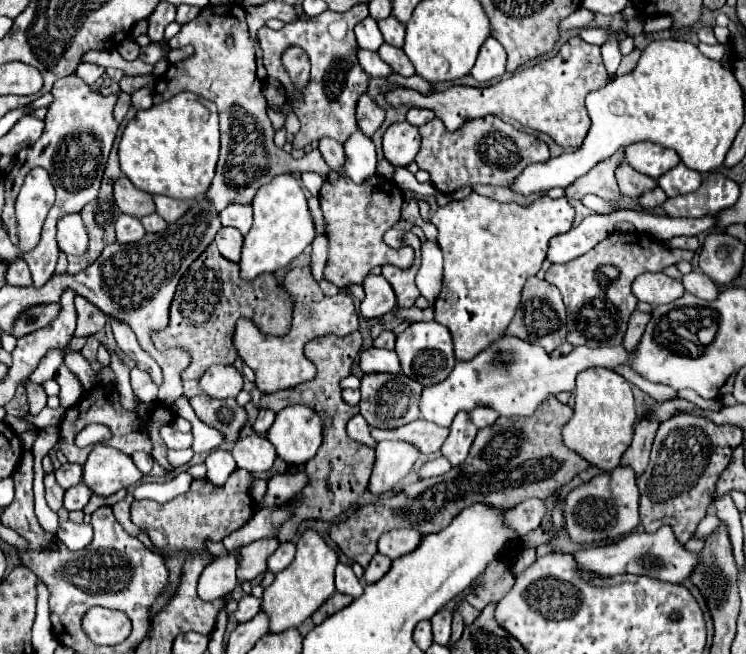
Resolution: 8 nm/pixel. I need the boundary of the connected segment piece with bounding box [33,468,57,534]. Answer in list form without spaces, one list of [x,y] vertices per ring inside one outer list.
[[[43,468],[35,470],[35,484],[33,484],[33,488],[35,488],[35,514],[37,514],[39,524],[43,526],[43,530],[55,534],[55,530],[57,530],[57,514],[55,514],[55,512],[47,506],[47,502],[45,502],[43,476],[45,476]]]

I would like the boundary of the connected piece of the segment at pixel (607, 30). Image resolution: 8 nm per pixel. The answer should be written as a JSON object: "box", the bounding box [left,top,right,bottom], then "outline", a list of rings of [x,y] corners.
{"box":[581,26,613,46],"outline":[[[605,26],[605,28],[585,28],[581,30],[581,36],[587,44],[595,44],[595,46],[601,46],[607,42],[607,38],[611,36],[613,28],[611,26]]]}

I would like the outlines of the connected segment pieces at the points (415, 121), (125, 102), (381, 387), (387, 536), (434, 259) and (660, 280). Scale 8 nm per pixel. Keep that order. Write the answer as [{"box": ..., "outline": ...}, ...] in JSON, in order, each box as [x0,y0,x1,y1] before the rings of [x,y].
[{"box":[407,108,435,126],"outline":[[[411,108],[407,112],[407,122],[413,124],[413,126],[421,126],[421,124],[433,120],[433,118],[435,118],[433,110],[427,110],[427,108]]]},{"box":[115,88,129,120],"outline":[[[117,88],[117,92],[119,94],[119,102],[117,102],[117,106],[115,106],[115,120],[123,120],[125,118],[125,114],[127,114],[127,110],[129,110],[129,94],[125,94],[125,92],[119,90]]]},{"box":[361,374,423,428],"outline":[[[365,374],[361,378],[361,416],[371,428],[401,428],[419,418],[419,396],[423,386],[403,374]]]},{"box":[379,528,425,560],"outline":[[[401,528],[401,530],[385,532],[379,538],[379,552],[383,552],[385,556],[389,556],[391,560],[413,552],[421,544],[421,540],[425,536],[419,530],[415,530],[415,528]]]},{"box":[417,242,443,304],"outline":[[[423,242],[421,246],[421,268],[417,272],[417,288],[419,292],[433,304],[439,294],[439,284],[443,280],[443,256],[437,248],[437,242]]]},{"box":[633,274,685,306],"outline":[[[641,274],[633,282],[633,294],[641,302],[649,302],[651,306],[669,304],[685,294],[681,280],[669,278],[667,274]]]}]

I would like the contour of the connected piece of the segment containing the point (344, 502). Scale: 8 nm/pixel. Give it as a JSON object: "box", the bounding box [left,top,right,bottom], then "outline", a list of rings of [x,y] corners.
{"box":[259,331,375,542],"outline":[[[355,331],[351,336],[345,336],[345,338],[325,336],[325,339],[311,340],[305,346],[305,356],[317,366],[317,376],[311,382],[305,382],[305,384],[299,384],[299,386],[287,388],[287,390],[271,392],[271,394],[265,394],[261,398],[259,406],[269,408],[273,412],[279,412],[283,406],[291,406],[291,404],[307,404],[319,412],[319,416],[323,418],[323,426],[325,426],[325,438],[323,438],[321,450],[303,468],[307,478],[309,478],[307,486],[297,496],[293,496],[285,502],[285,506],[287,506],[287,504],[297,500],[297,506],[291,510],[291,516],[281,524],[279,534],[277,534],[279,542],[293,540],[297,526],[303,520],[333,520],[333,518],[337,518],[341,512],[349,510],[361,498],[361,494],[365,492],[365,488],[369,484],[369,476],[371,476],[371,470],[375,464],[375,450],[371,450],[365,444],[359,444],[347,436],[345,426],[359,412],[359,408],[349,406],[341,398],[341,388],[339,388],[339,380],[343,380],[345,376],[351,374],[351,366],[357,358],[359,350],[361,350],[359,331]]]}

